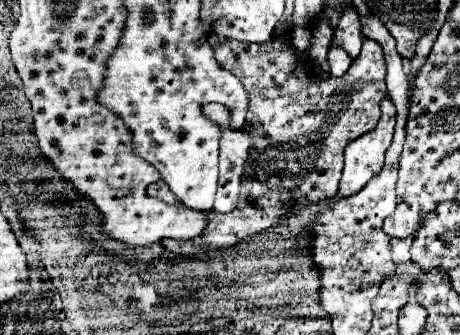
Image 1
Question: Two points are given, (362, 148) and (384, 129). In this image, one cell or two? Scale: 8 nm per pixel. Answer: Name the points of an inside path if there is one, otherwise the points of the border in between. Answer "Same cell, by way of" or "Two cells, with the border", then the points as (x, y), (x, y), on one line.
Same cell, by way of (375, 143)

